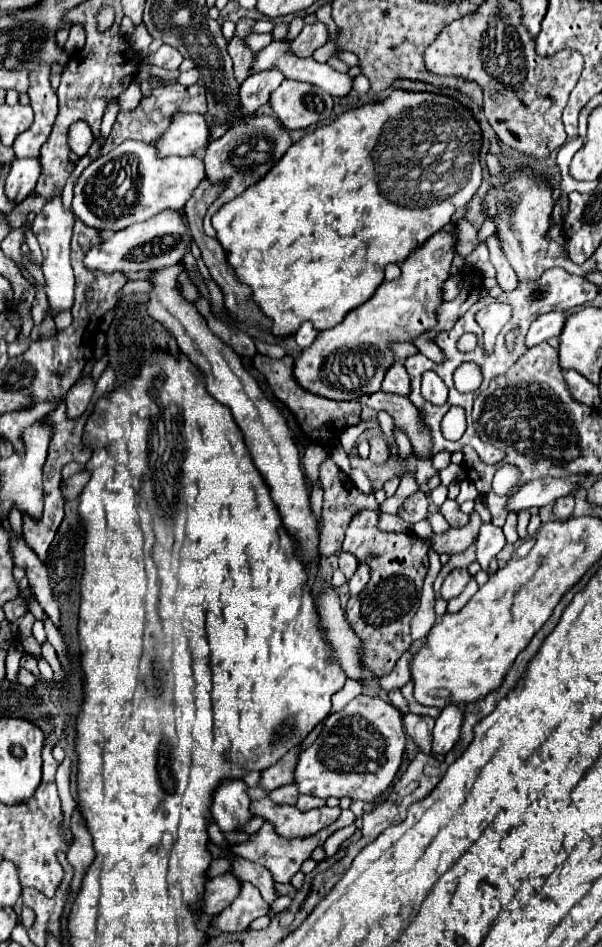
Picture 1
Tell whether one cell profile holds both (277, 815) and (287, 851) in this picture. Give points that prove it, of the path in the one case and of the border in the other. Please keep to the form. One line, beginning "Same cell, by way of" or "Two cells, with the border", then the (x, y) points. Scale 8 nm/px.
Two cells, with the border (266, 823), (273, 825), (274, 833), (277, 833), (278, 837), (292, 840), (313, 837), (313, 834), (318, 834), (319, 830), (324, 830), (336, 821)

